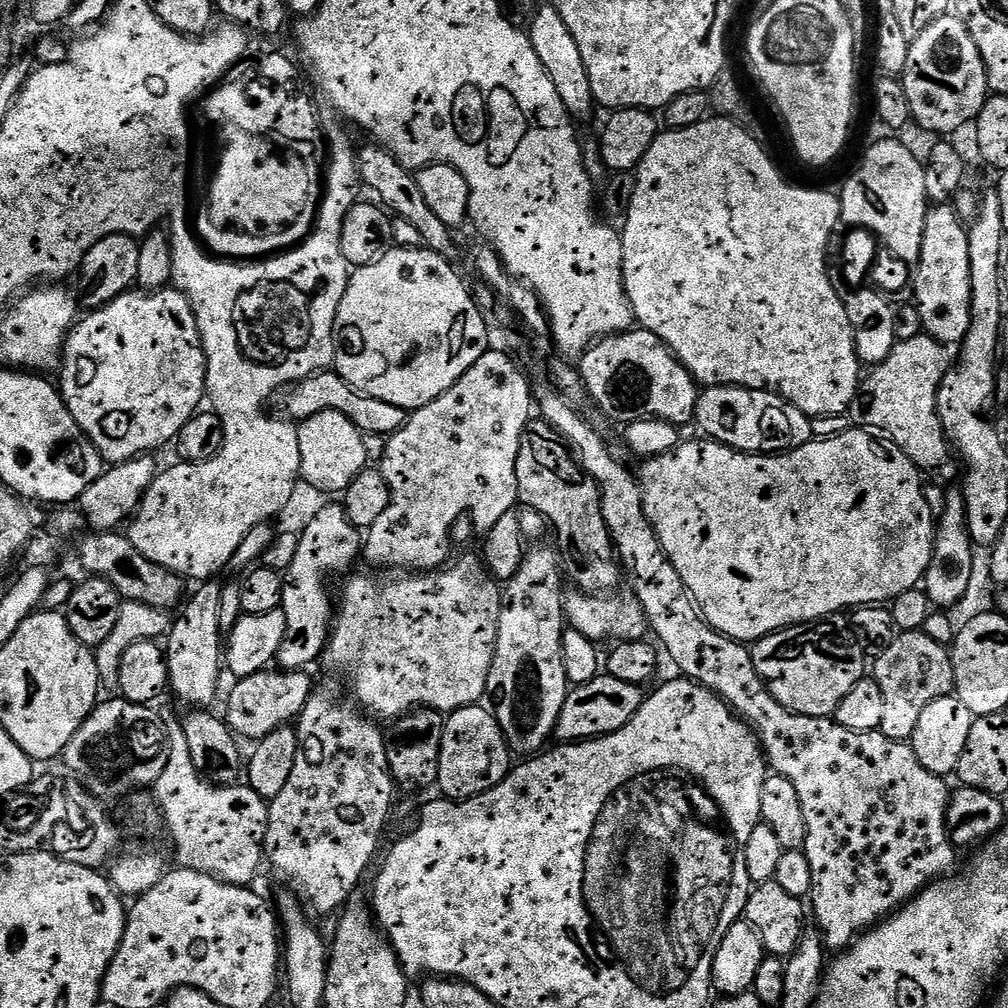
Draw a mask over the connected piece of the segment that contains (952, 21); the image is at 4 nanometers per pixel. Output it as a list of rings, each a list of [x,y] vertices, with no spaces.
[[[955,14],[936,19],[910,42],[910,52],[900,76],[913,121],[936,136],[948,134],[975,123],[990,95],[985,63],[966,24]]]

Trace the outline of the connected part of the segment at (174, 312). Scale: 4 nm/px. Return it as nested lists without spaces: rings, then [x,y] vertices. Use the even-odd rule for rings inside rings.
[[[175,286],[161,288],[158,292],[129,290],[118,298],[114,298],[104,307],[89,311],[84,315],[77,319],[74,327],[68,333],[62,357],[63,364],[58,372],[58,375],[60,375],[60,380],[58,379],[60,397],[66,402],[70,414],[74,414],[74,422],[78,422],[78,426],[82,426],[82,430],[88,435],[90,442],[109,465],[121,464],[127,460],[132,460],[135,456],[155,453],[157,451],[155,448],[160,448],[163,444],[171,445],[182,430],[182,426],[186,426],[186,422],[190,422],[190,418],[201,411],[203,404],[200,403],[203,400],[205,403],[208,386],[206,354],[204,353],[202,338],[198,330],[196,314],[192,309],[192,301],[189,300],[188,295]]]

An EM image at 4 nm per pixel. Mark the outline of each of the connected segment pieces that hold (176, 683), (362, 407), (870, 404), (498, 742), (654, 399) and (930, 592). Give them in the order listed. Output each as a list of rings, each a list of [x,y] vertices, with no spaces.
[[[204,582],[196,593],[187,597],[186,603],[179,609],[180,617],[171,621],[171,629],[166,636],[166,655],[168,657],[168,682],[171,691],[192,710],[204,710],[216,700],[220,692],[220,668],[222,672],[222,633],[220,630],[220,590],[216,582]]]
[[[325,370],[317,372],[314,376],[307,376],[298,384],[293,384],[287,389],[288,397],[284,400],[284,408],[293,421],[303,422],[310,419],[314,414],[334,410],[338,414],[346,414],[350,422],[360,432],[369,432],[370,434],[380,434],[384,437],[390,437],[402,426],[409,418],[409,409],[390,406],[390,402],[378,402],[378,398],[370,398],[358,390],[354,390],[349,384],[337,376],[335,371]]]
[[[927,334],[901,339],[880,364],[867,373],[854,405],[854,424],[857,428],[883,434],[893,440],[913,460],[920,470],[944,468],[940,476],[952,480],[956,468],[948,464],[950,440],[940,424],[936,395],[944,375],[950,370],[949,349]]]
[[[484,706],[460,708],[444,721],[440,778],[438,788],[450,800],[469,800],[506,779],[514,764],[514,753],[508,747],[500,723]]]
[[[644,328],[620,332],[617,336],[606,336],[596,341],[587,352],[579,357],[578,371],[587,395],[609,416],[617,420],[620,426],[627,426],[636,420],[665,420],[677,426],[691,425],[695,406],[700,392],[694,377],[682,366],[679,358],[669,350],[654,333]]]
[[[949,487],[945,494],[945,509],[935,525],[935,548],[932,561],[922,581],[922,590],[928,595],[929,605],[940,610],[949,610],[965,597],[971,568],[978,563],[977,557],[972,557],[972,551],[974,551],[974,545],[972,536],[968,533],[964,493],[959,487]]]

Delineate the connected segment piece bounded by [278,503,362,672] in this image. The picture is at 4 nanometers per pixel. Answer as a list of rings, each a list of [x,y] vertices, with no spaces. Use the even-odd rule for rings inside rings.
[[[339,503],[320,508],[308,520],[308,525],[300,532],[298,551],[294,562],[290,562],[284,585],[286,614],[286,638],[280,647],[278,664],[281,669],[298,672],[311,669],[311,664],[325,655],[330,639],[330,629],[334,624],[334,600],[324,589],[324,579],[339,572],[353,571],[352,563],[362,556],[362,532],[354,527]],[[352,568],[352,569],[351,569]]]

